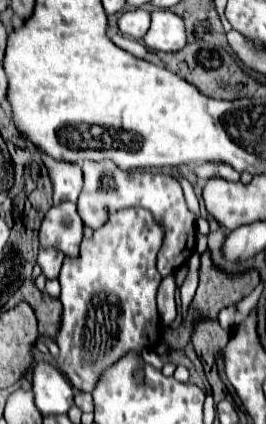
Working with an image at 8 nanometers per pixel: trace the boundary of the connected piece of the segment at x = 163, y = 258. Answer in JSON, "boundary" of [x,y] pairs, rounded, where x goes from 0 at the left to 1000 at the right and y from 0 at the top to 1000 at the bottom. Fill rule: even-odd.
{"boundary":[[[312,382],[312,453],[289,472],[289,495],[320,533],[335,538],[372,538],[402,524],[410,505],[455,495],[455,491],[492,491],[492,486],[530,486],[553,491],[583,524],[605,528],[620,542],[620,571],[598,590],[590,604],[590,637],[605,651],[650,646],[665,632],[680,632],[703,608],[733,590],[733,505],[703,495],[688,448],[673,425],[650,415],[620,410],[568,410],[568,406],[470,406],[440,396],[425,382]]]}

